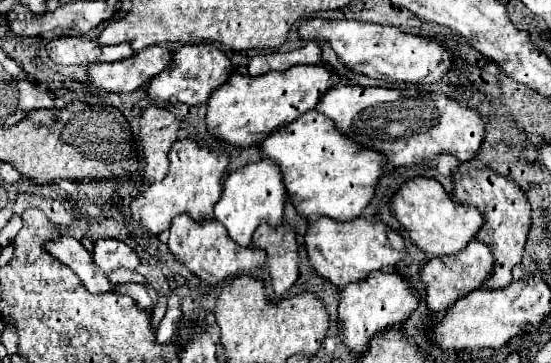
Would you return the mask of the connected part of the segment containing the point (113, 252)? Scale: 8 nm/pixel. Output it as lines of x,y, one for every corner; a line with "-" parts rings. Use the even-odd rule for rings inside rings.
99,238
95,242
95,248
93,248
93,262
103,272
111,272
115,268
135,270
139,264
139,256
125,242
111,240
111,238

